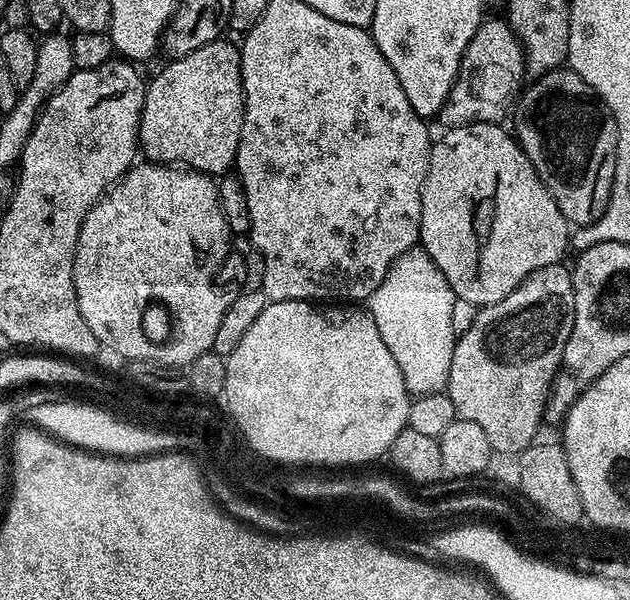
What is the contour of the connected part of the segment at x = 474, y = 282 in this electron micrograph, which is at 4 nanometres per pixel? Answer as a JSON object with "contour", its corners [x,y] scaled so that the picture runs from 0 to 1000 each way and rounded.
{"contour":[[[762,202],[746,208],[722,208],[708,213],[706,223],[695,235],[692,230],[686,237],[681,250],[678,298],[668,315],[667,413],[673,415],[675,423],[687,433],[690,445],[697,445],[697,452],[703,452],[703,465],[710,465],[710,472],[716,472],[721,497],[741,498],[741,505],[759,512],[784,508],[798,498],[805,498],[805,492],[811,492],[811,485],[817,485],[817,478],[824,478],[824,472],[830,472],[830,465],[837,465],[862,445],[886,440],[892,433],[890,427],[895,425],[897,413],[902,417],[906,408],[906,377],[902,365],[894,358],[894,352],[887,352],[875,318],[868,318],[868,312],[856,298],[843,265],[837,265],[837,258],[827,250],[819,227],[806,213],[802,213],[803,217],[795,213],[802,212],[779,202]]]}

